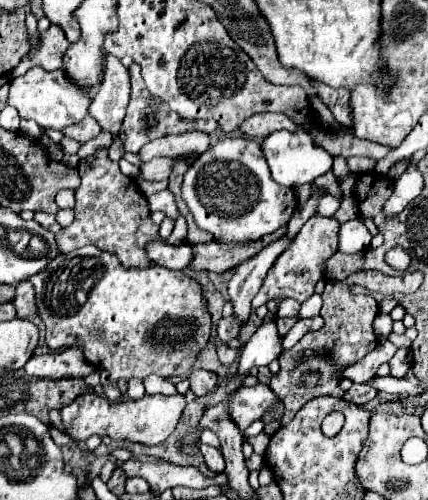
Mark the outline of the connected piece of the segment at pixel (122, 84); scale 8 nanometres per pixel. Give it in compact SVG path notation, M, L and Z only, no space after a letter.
M105 52L101 84L93 96L89 114L95 116L95 120L99 120L99 124L111 132L113 144L109 148L109 158L113 162L119 162L125 154L123 142L119 142L119 128L125 116L127 102L129 102L127 68L121 64L119 58Z

